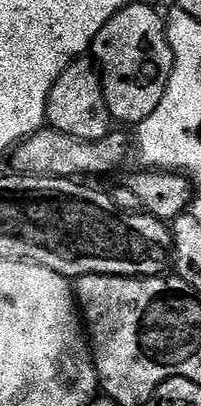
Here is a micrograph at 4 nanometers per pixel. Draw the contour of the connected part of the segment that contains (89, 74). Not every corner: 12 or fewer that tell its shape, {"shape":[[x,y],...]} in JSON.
{"shape":[[77,57],[46,104],[49,128],[76,139],[112,131],[101,72]]}

